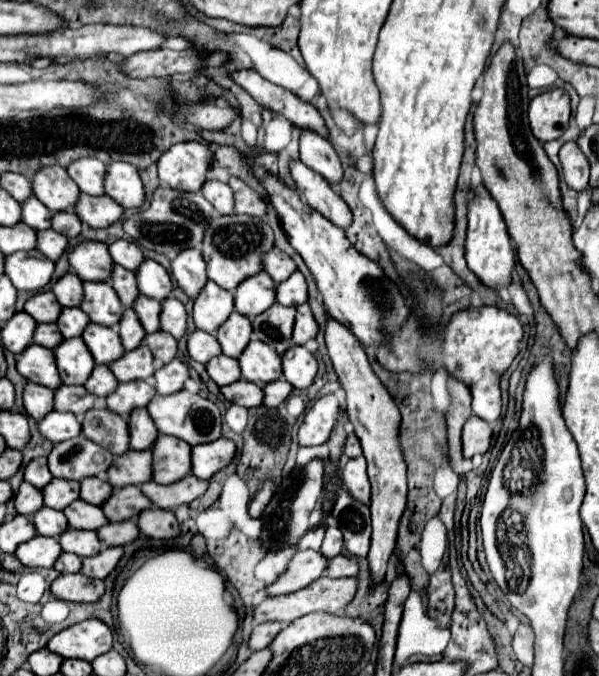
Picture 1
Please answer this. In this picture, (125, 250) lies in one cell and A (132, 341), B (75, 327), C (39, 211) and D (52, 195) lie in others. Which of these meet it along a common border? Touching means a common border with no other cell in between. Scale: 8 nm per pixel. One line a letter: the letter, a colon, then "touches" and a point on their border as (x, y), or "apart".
A: apart
B: apart
C: apart
D: apart

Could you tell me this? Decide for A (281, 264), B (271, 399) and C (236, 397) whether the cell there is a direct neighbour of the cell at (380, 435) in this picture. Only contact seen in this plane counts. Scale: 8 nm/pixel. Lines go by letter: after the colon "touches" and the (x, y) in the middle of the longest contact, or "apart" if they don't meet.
A: apart
B: apart
C: apart

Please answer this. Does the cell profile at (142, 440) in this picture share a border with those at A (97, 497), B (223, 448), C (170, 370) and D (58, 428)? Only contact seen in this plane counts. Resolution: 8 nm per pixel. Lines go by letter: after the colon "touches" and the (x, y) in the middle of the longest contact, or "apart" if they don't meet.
A: apart
B: apart
C: apart
D: apart

